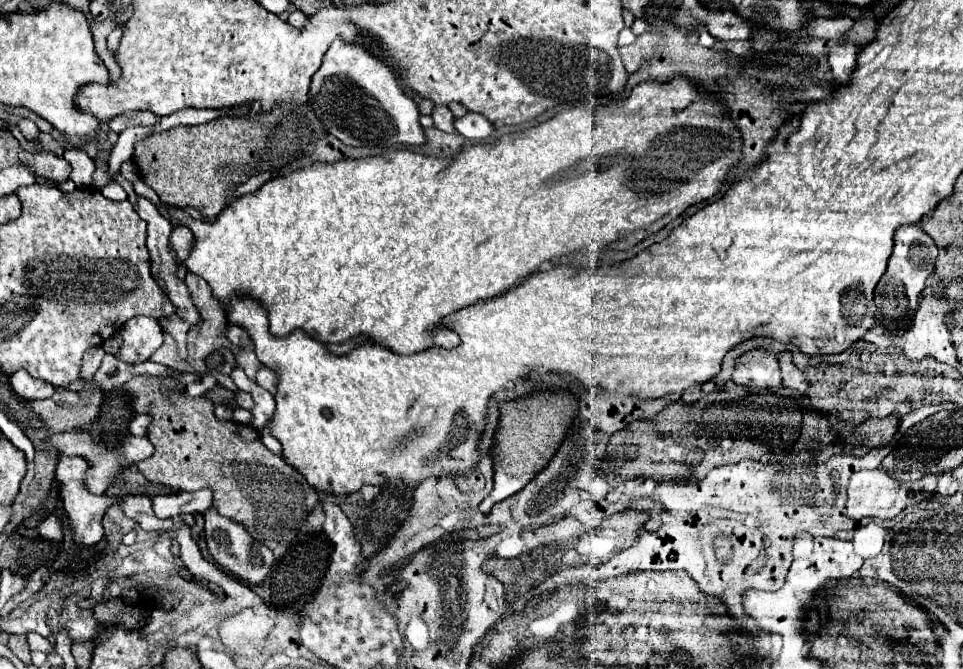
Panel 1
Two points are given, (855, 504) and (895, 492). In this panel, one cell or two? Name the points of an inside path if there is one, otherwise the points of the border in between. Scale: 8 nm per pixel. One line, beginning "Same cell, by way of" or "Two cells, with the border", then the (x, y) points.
Same cell, by way of (874, 504)

